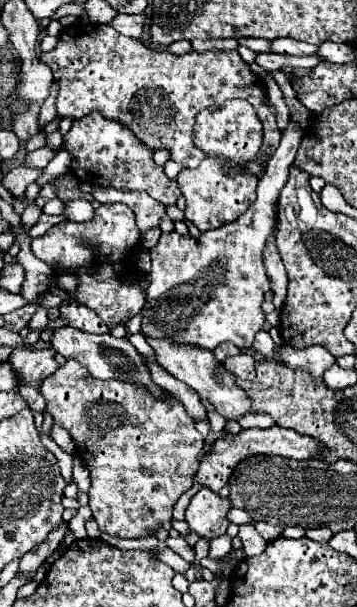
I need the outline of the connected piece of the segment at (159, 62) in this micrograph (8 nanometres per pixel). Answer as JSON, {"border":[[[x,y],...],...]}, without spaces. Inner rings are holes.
{"border":[[[75,23],[71,27],[65,27],[63,33],[59,35],[57,47],[49,53],[41,53],[39,59],[51,67],[55,83],[59,87],[55,109],[57,109],[57,115],[61,119],[69,117],[69,119],[77,121],[77,119],[89,115],[91,111],[99,111],[105,119],[113,119],[113,121],[125,125],[147,149],[169,151],[169,159],[183,165],[183,167],[199,167],[199,163],[207,155],[195,147],[191,131],[195,125],[195,117],[199,115],[201,109],[209,107],[211,101],[223,103],[225,99],[233,99],[233,97],[247,99],[263,123],[263,145],[259,149],[257,157],[253,161],[245,163],[245,169],[243,169],[245,173],[261,177],[263,157],[271,159],[277,145],[279,145],[281,131],[279,131],[277,121],[275,121],[275,107],[271,103],[267,103],[267,91],[265,91],[265,85],[261,83],[261,77],[255,75],[249,69],[249,65],[245,65],[239,59],[237,51],[205,51],[205,53],[191,51],[187,55],[177,57],[177,55],[171,55],[165,51],[153,51],[137,39],[131,39],[131,37],[117,33],[109,25]]]}

